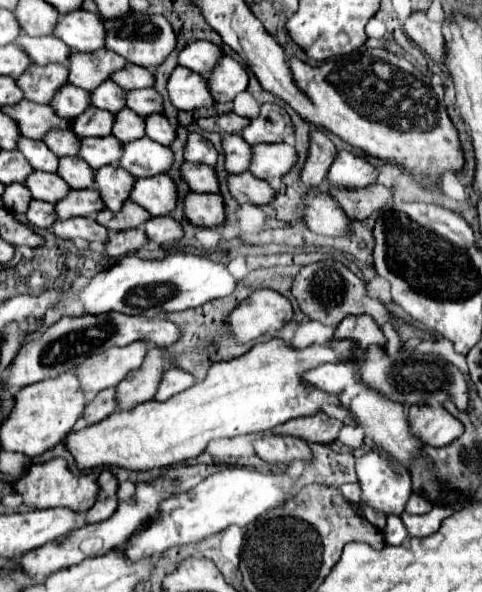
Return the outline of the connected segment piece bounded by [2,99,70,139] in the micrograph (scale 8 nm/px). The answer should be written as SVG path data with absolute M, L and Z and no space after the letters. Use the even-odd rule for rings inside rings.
M22 99L18 105L2 107L2 111L10 115L20 125L22 135L30 139L42 139L50 129L70 129L70 121L58 117L52 105L38 105Z

